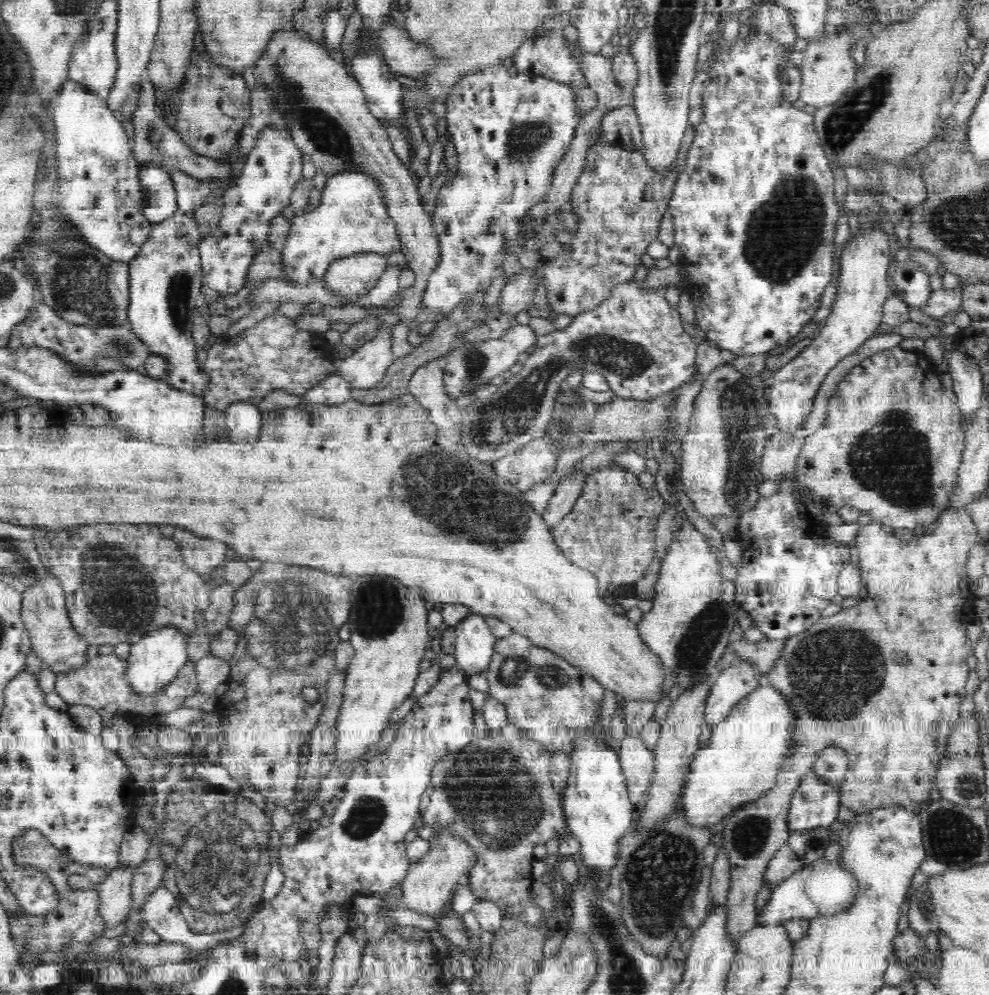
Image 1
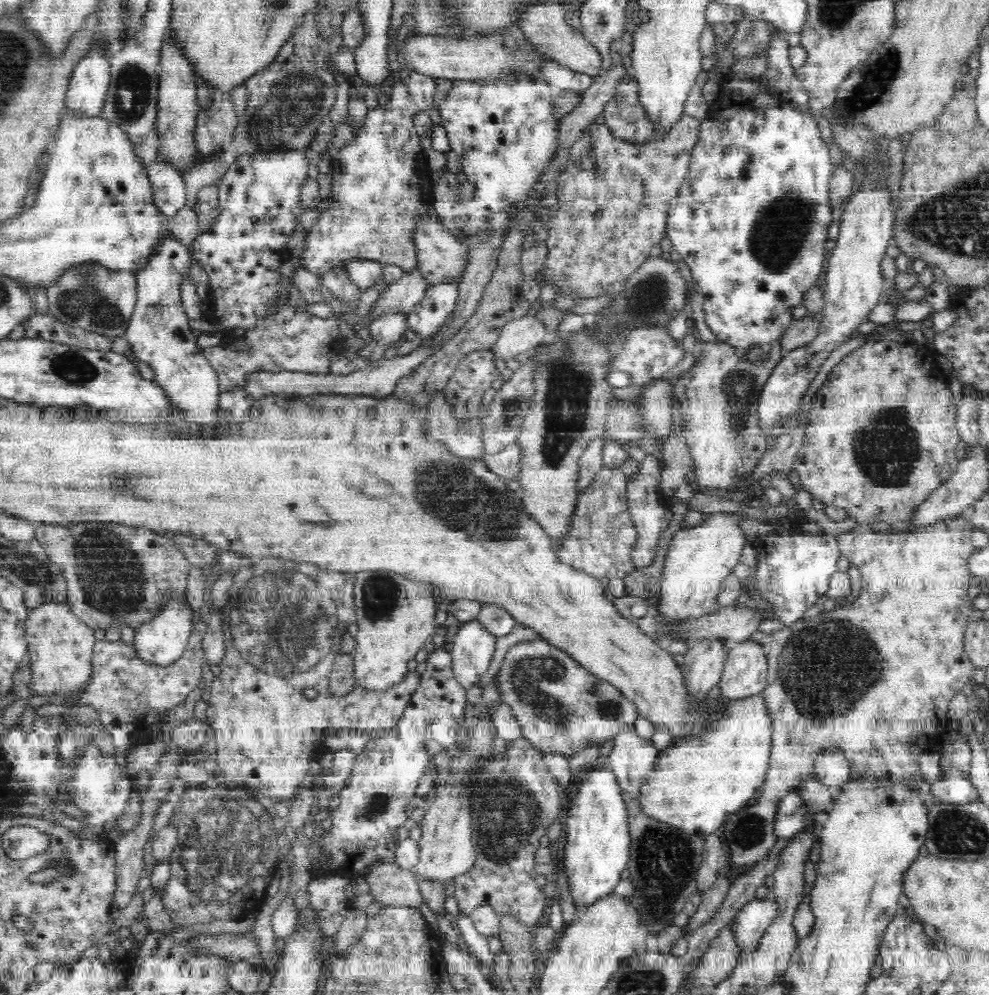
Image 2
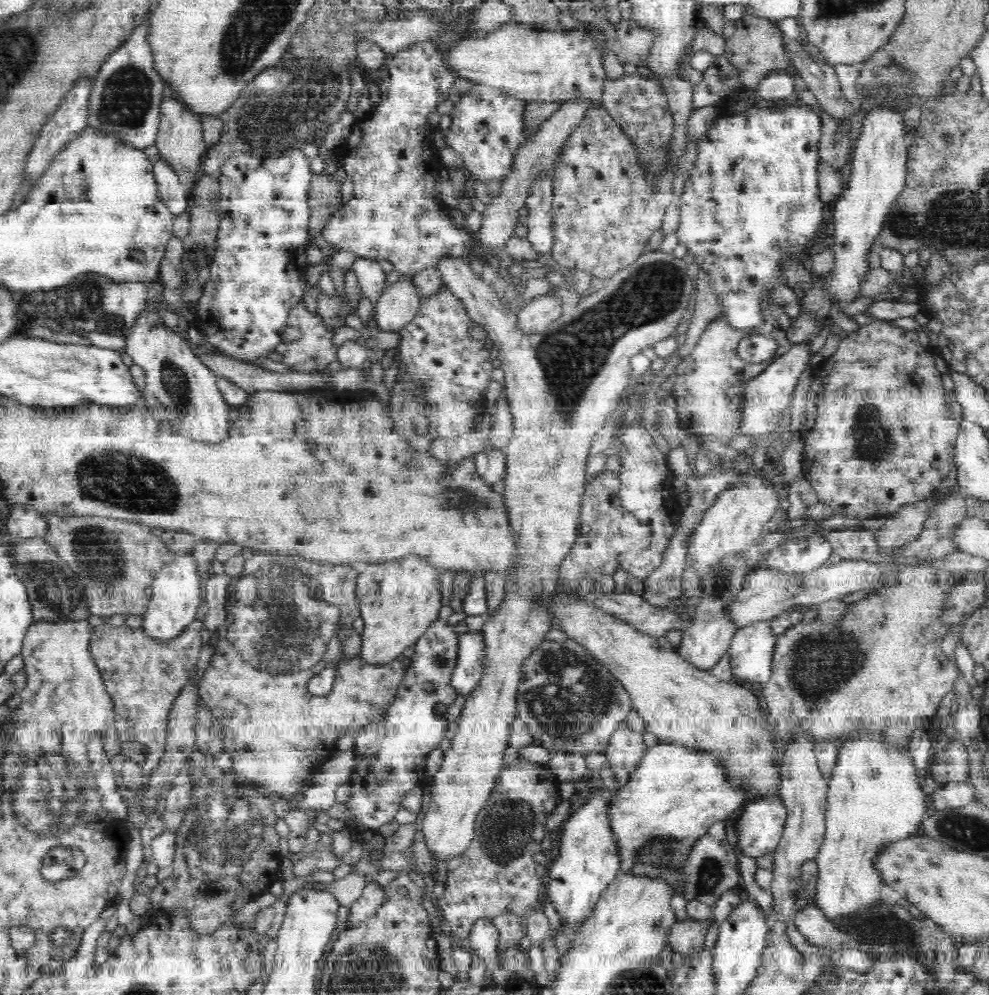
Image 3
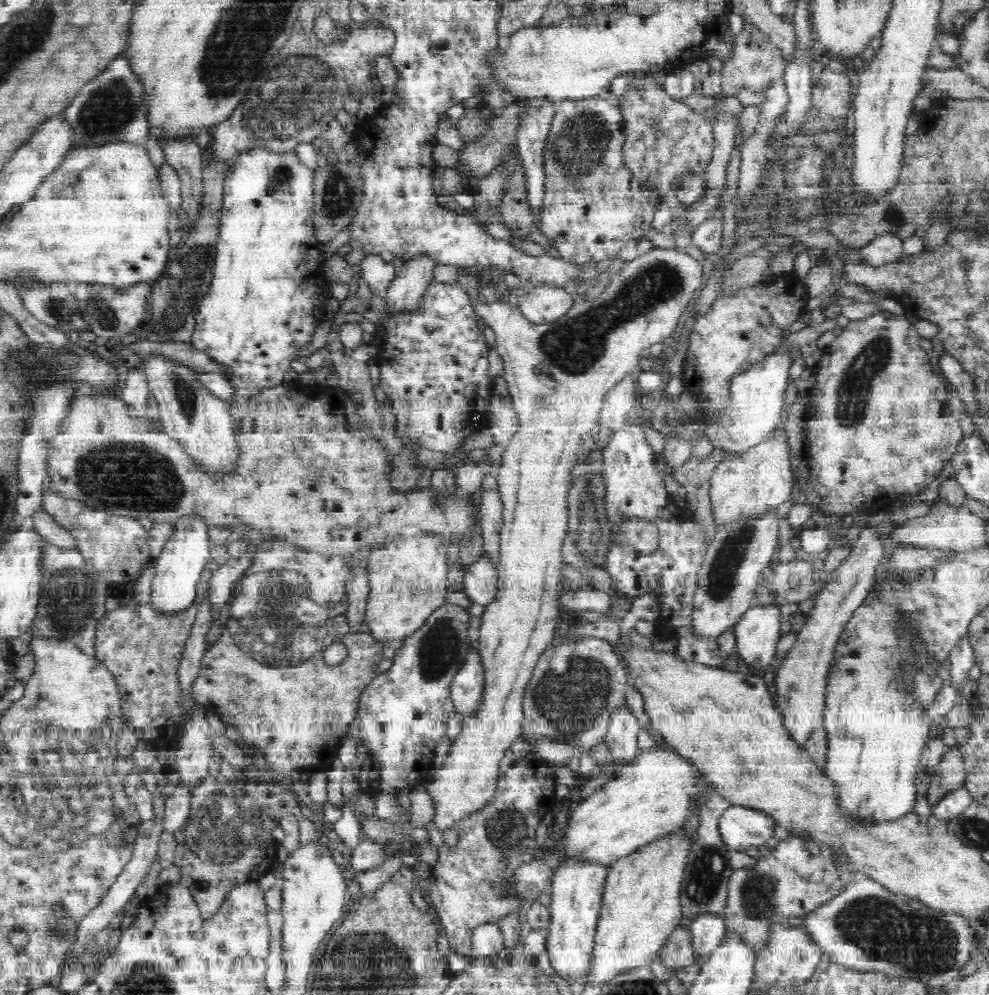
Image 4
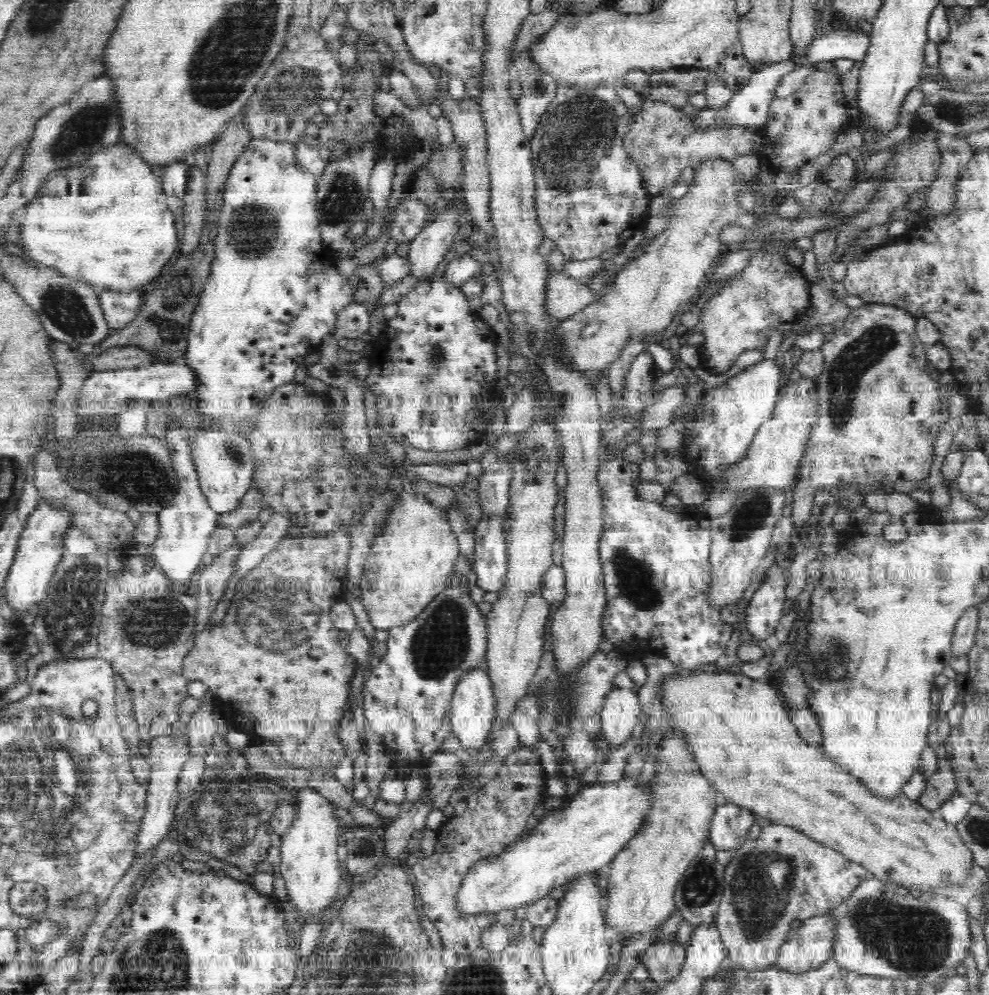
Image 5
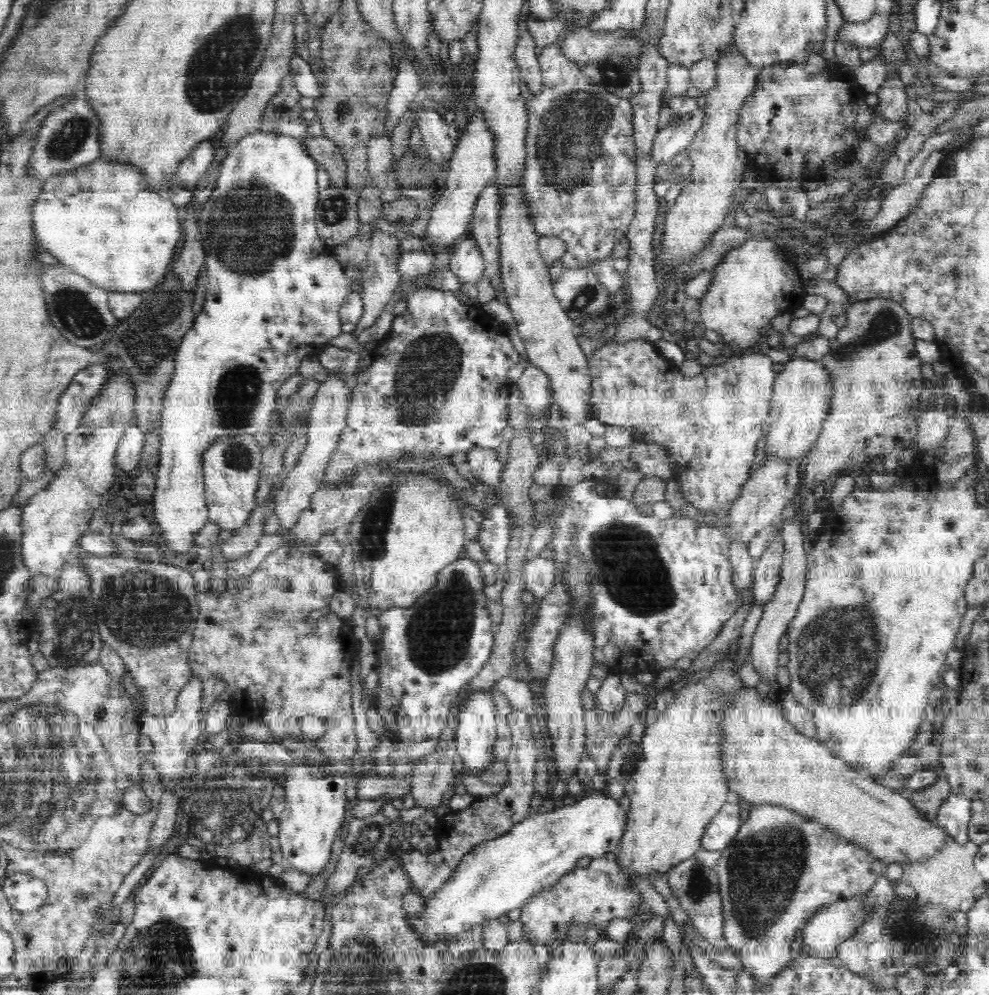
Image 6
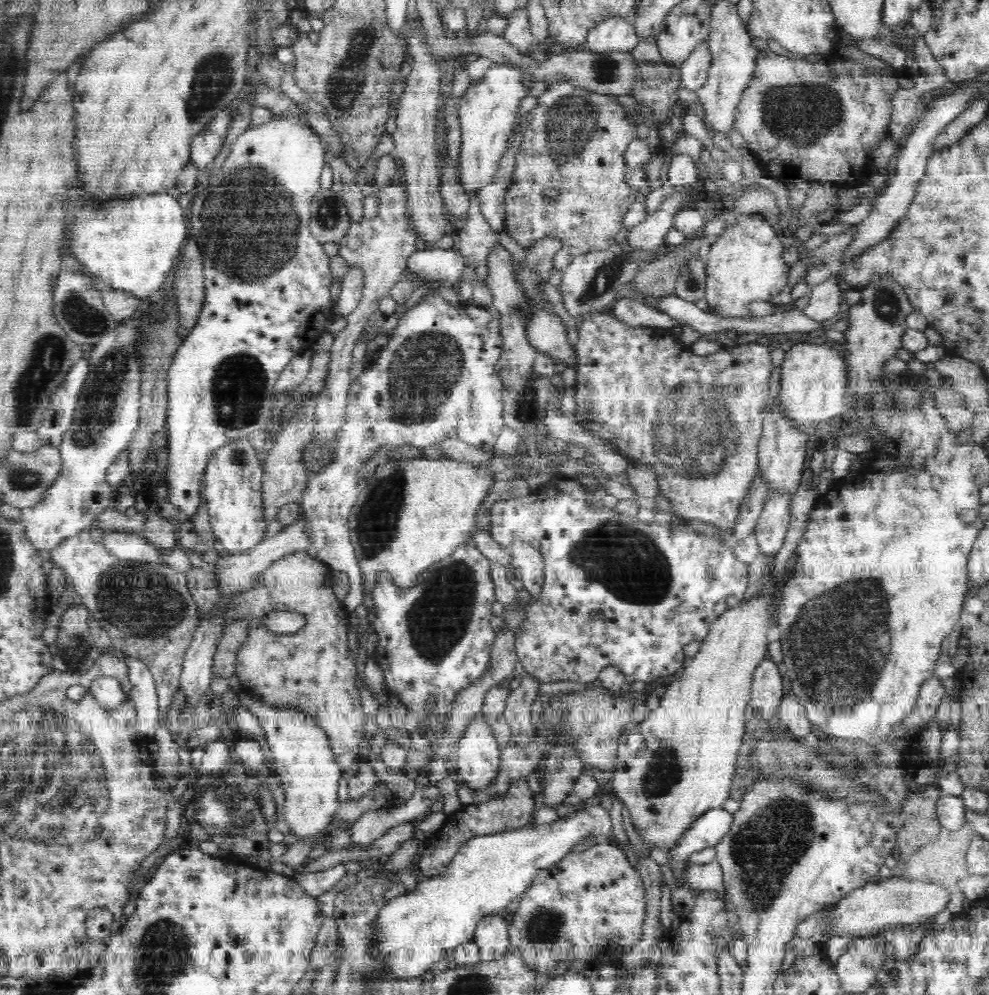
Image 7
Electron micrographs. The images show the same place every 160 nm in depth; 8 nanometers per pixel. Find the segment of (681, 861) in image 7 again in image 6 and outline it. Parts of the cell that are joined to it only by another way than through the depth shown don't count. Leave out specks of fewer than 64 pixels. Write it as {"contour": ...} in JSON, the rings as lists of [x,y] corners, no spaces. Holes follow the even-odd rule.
{"contour":[[[733,803],[723,804],[714,818],[706,824],[699,848],[722,850],[736,836],[740,824],[739,806]]]}

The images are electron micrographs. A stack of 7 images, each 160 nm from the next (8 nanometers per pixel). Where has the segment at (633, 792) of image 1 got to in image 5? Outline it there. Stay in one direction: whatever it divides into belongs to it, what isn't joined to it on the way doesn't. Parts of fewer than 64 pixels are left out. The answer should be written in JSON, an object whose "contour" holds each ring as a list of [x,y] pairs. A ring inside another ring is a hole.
{"contour":[[[613,686],[606,692],[598,714],[601,715],[601,730],[614,747],[628,740],[641,714],[637,693]]]}

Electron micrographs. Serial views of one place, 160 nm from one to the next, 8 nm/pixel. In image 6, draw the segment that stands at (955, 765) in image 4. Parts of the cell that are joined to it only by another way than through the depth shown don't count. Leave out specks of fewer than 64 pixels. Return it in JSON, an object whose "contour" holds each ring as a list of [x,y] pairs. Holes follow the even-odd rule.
{"contour":[[[943,777],[936,784],[913,791],[908,801],[912,803],[914,812],[918,813],[920,817],[924,817],[926,821],[934,824],[937,818],[938,808],[940,808],[940,805],[950,792],[949,784]]]}

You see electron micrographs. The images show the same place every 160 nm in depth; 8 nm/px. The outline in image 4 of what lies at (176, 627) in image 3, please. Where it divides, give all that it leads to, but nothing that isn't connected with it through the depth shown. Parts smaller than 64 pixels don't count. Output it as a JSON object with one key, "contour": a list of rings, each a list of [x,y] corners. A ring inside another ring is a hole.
{"contour":[[[198,516],[179,517],[175,521],[175,532],[170,534],[170,540],[166,540],[166,547],[155,560],[156,569],[151,582],[151,601],[157,612],[182,612],[182,608],[190,608],[198,596],[196,588],[202,578],[202,572],[206,564],[210,562],[210,550],[212,546],[208,540],[206,521]]]}

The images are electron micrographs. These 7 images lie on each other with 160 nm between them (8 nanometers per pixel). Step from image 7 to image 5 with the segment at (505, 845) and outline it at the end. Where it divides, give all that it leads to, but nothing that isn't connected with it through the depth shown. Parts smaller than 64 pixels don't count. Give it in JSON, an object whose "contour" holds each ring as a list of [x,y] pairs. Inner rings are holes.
{"contour":[[[636,780],[583,785],[564,806],[547,812],[534,828],[524,828],[498,854],[474,860],[454,894],[454,911],[462,919],[525,907],[552,888],[573,882],[581,872],[607,868],[638,830],[648,801]]]}

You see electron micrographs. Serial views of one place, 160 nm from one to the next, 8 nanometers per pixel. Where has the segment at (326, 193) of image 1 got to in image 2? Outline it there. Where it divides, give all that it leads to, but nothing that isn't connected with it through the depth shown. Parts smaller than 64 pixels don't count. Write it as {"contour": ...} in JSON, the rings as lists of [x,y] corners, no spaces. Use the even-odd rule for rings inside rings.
{"contour":[[[410,67],[402,68],[402,70],[398,72],[398,76],[400,76],[400,80],[394,84],[394,88],[392,88],[392,96],[389,96],[390,104],[384,106],[384,108],[380,106],[376,107],[376,110],[369,110],[364,124],[356,132],[356,138],[354,138],[354,141],[350,145],[347,145],[343,150],[338,151],[338,154],[336,154],[338,158],[332,160],[331,172],[333,173],[331,191],[333,202],[323,213],[320,213],[316,223],[306,230],[304,253],[296,263],[293,263],[292,268],[294,270],[306,269],[308,272],[320,277],[321,275],[326,274],[326,272],[330,272],[332,268],[336,268],[336,266],[338,266],[342,261],[362,258],[378,261],[382,265],[395,264],[396,266],[400,266],[405,273],[416,271],[417,251],[412,236],[413,232],[417,230],[417,224],[420,223],[422,219],[428,217],[426,216],[426,208],[428,208],[428,200],[432,198],[432,184],[428,184],[426,176],[416,176],[416,172],[418,172],[418,154],[424,152],[424,150],[420,150],[420,144],[418,144],[418,142],[420,142],[420,137],[418,137],[418,133],[416,132],[413,123],[413,116],[417,112],[428,110],[428,106],[431,106],[430,102],[432,102],[432,96],[436,94],[436,84],[434,84],[434,78],[432,78],[432,76],[418,73],[417,70],[410,69]]]}

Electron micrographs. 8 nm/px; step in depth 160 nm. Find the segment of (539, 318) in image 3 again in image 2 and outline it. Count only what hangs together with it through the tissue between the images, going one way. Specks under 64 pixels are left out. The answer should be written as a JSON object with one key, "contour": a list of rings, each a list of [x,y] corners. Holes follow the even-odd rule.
{"contour":[[[524,315],[502,327],[500,336],[490,351],[495,359],[512,360],[514,356],[530,351],[530,348],[544,342],[547,335],[547,328],[536,315]]]}

